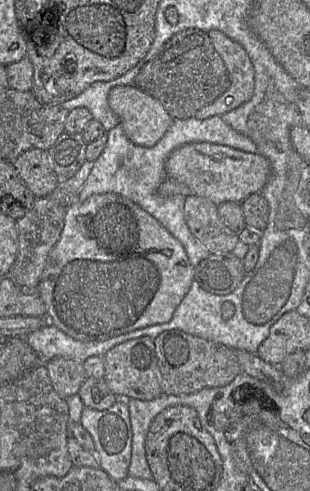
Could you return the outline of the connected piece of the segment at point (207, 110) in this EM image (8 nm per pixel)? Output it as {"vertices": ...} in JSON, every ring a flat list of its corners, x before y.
{"vertices":[[219,30,209,31,208,36,226,66,229,88,199,109,193,116,197,119,221,116,239,107,252,98,255,89,255,69,243,46]]}

